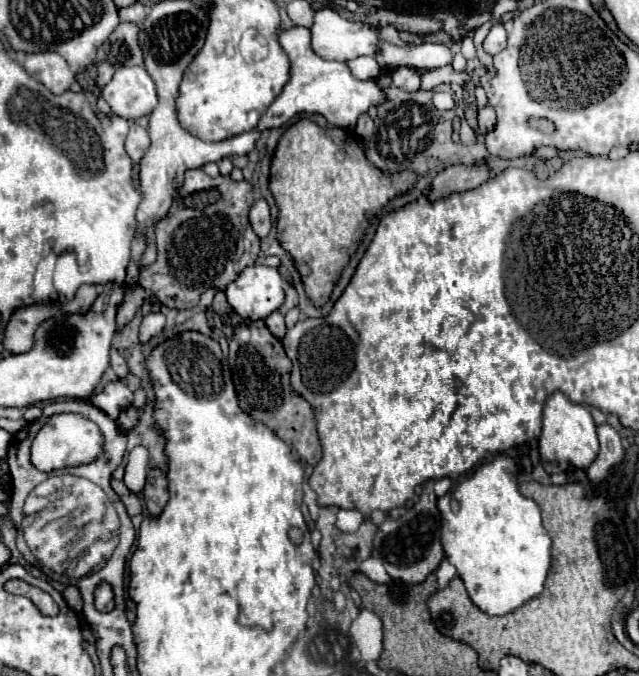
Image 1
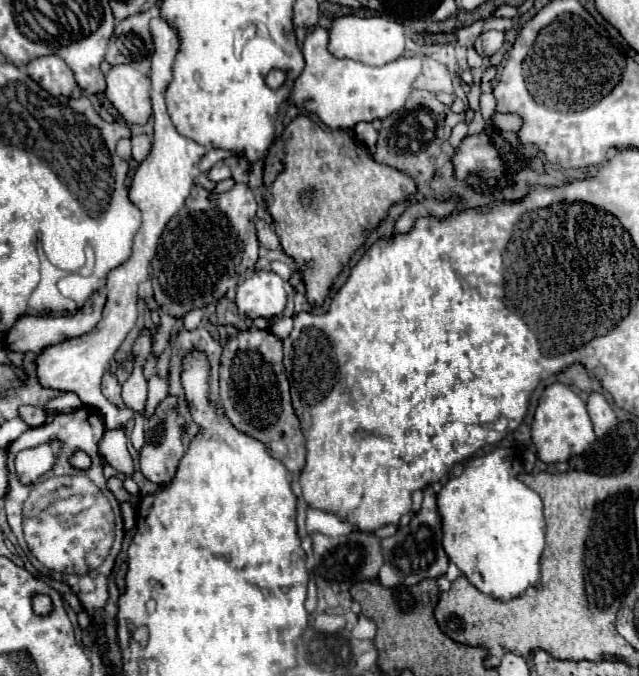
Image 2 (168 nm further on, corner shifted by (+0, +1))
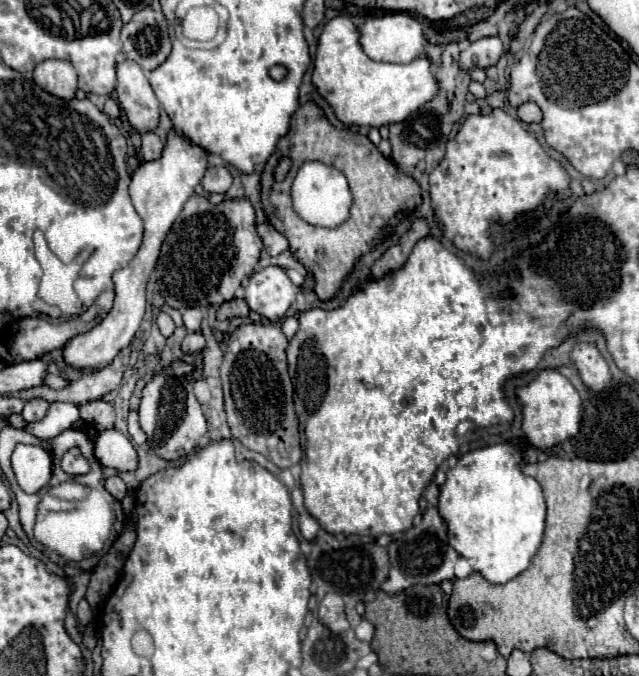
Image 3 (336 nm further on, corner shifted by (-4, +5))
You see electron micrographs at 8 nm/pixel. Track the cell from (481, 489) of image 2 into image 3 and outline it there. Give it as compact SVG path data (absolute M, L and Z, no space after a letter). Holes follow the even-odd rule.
M494 444L470 450L458 458L458 464L446 472L446 482L440 486L440 514L448 524L448 542L452 548L474 562L474 570L492 584L502 584L522 574L544 538L546 504L540 484L522 472L522 454L512 444Z

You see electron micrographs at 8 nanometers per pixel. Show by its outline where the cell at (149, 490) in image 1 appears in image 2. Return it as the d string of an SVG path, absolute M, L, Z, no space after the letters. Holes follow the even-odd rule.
M166 396L156 406L154 414L148 418L146 442L140 450L140 470L148 480L152 480L156 484L166 484L174 478L182 456L184 456L184 444L182 444L182 426L178 424L178 398Z

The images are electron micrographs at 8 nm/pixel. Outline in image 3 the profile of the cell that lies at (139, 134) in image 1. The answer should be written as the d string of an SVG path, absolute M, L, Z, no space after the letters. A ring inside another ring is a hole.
M154 132L142 134L142 160L156 160L162 152L162 140Z

